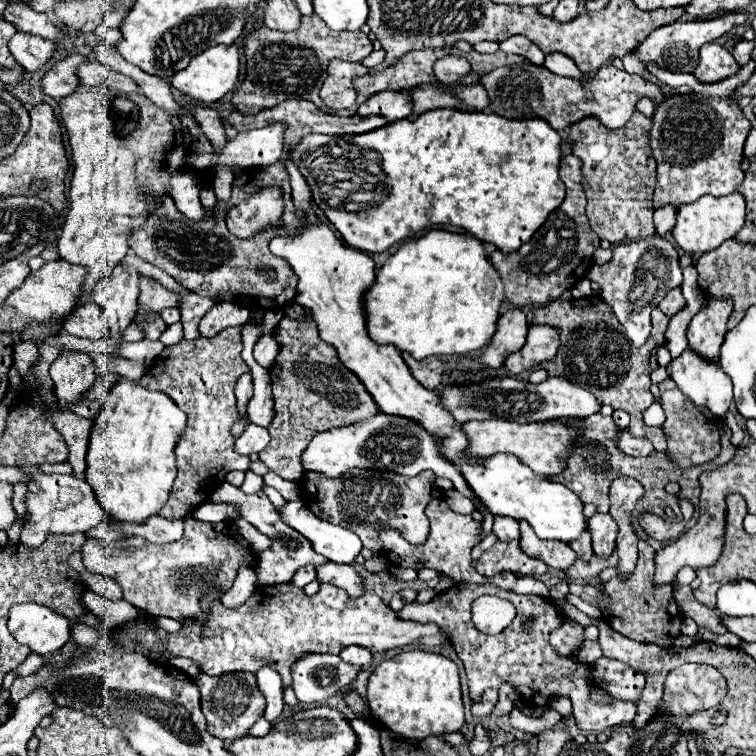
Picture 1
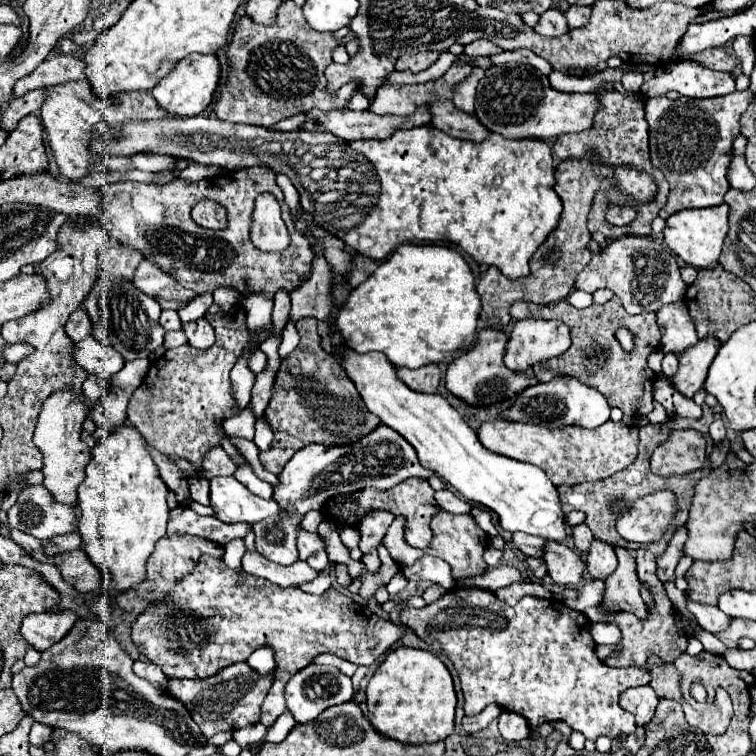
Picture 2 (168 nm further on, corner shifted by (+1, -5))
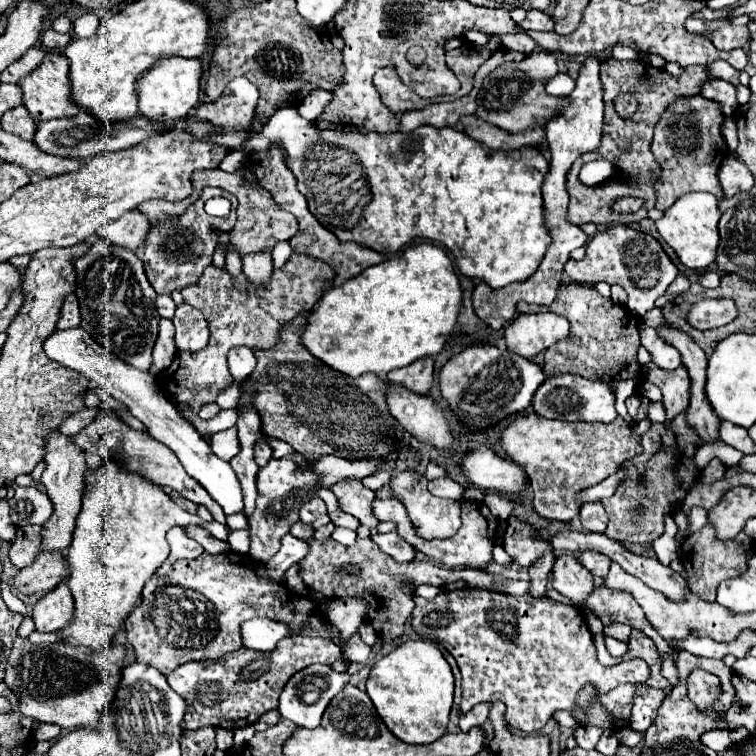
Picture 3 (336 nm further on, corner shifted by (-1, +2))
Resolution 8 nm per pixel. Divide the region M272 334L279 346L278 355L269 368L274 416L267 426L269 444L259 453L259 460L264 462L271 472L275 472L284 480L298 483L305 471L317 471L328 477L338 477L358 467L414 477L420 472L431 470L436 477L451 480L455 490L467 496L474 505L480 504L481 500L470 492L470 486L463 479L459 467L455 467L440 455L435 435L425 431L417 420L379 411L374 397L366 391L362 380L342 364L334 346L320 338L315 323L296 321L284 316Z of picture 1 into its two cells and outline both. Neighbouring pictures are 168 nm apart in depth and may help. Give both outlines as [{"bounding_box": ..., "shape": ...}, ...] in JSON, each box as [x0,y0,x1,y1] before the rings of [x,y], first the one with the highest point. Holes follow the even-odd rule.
[{"bounding_box":[259,316,379,483],"shape":[[[284,316],[272,334],[279,346],[278,355],[269,368],[274,416],[270,425],[267,426],[269,444],[259,453],[259,460],[264,462],[271,472],[275,472],[284,480],[298,483],[304,474],[302,454],[314,436],[330,429],[350,426],[350,424],[375,416],[379,412],[379,408],[374,397],[366,391],[362,380],[339,360],[338,351],[335,351],[334,346],[327,344],[320,338],[315,323],[296,321]]]},{"bounding_box":[302,411,481,504],"shape":[[[379,411],[375,416],[360,420],[350,426],[330,429],[312,438],[302,454],[303,471],[322,472],[328,477],[338,477],[354,468],[371,468],[377,471],[392,471],[399,475],[414,477],[431,470],[436,477],[448,478],[455,490],[480,504],[481,500],[470,492],[459,467],[451,464],[439,453],[435,435],[431,435],[417,420],[405,419]]]}]

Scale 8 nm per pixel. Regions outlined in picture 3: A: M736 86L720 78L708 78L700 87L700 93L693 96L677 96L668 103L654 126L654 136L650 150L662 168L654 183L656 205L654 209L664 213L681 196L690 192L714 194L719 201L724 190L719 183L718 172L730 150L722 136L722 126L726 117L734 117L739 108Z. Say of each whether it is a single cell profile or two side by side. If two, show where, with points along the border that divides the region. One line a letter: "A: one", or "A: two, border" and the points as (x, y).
A: two, border (699, 93), (704, 97), (714, 99), (726, 116)

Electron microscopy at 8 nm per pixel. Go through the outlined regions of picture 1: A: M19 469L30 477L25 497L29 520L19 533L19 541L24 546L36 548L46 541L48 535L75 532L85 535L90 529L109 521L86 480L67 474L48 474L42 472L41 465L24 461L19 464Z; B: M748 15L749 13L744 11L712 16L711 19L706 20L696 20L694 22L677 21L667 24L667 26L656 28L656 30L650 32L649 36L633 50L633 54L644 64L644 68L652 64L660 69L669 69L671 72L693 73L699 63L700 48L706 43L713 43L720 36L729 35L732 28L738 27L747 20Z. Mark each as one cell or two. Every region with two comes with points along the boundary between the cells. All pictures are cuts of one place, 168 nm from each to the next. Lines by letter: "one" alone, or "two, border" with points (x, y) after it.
A: one
B: one

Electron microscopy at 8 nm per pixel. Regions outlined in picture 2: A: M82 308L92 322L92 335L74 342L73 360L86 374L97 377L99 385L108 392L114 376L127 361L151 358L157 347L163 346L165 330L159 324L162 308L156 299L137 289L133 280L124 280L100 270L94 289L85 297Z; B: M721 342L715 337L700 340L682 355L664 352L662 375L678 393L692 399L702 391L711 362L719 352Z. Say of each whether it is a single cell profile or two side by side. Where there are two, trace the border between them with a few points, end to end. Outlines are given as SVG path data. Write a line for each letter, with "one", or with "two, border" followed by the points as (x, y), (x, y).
A: two, border (92, 333), (95, 338), (105, 345), (114, 348), (125, 362)
B: two, border (678, 356), (676, 371), (665, 377)

